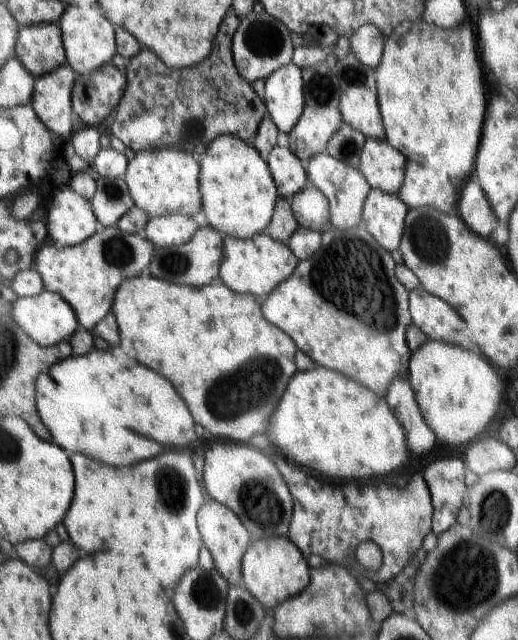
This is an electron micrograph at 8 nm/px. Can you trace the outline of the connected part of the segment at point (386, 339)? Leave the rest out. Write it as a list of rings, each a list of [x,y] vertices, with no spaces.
[[[360,225],[344,230],[333,227],[326,228],[321,232],[321,245],[316,251],[316,254],[314,254],[312,258],[308,258],[308,260],[298,261],[296,270],[292,273],[292,276],[289,276],[284,282],[280,282],[280,284],[261,301],[261,311],[264,318],[270,324],[277,326],[282,332],[290,336],[299,350],[307,354],[315,362],[316,366],[345,374],[348,378],[369,388],[370,392],[374,392],[376,396],[382,396],[382,398],[385,398],[388,392],[388,386],[390,386],[398,376],[408,376],[411,351],[408,349],[408,345],[406,345],[406,330],[408,330],[410,324],[413,322],[409,313],[408,290],[404,288],[404,285],[396,276],[395,264],[392,256],[390,256],[390,252],[386,252],[386,250],[374,240],[374,237],[368,232],[365,226]]]

